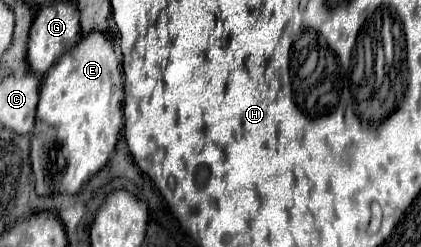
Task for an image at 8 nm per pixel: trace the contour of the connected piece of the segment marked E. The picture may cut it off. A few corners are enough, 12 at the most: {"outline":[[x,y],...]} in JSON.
{"outline":[[81,37],[41,85],[39,195],[77,193],[115,153],[123,73]]}

